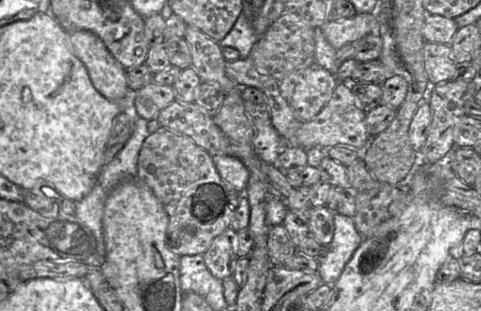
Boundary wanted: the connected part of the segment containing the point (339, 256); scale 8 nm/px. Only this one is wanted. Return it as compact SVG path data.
M334 213L333 240L319 262L318 274L324 284L335 284L346 264L364 240L357 231L352 217Z

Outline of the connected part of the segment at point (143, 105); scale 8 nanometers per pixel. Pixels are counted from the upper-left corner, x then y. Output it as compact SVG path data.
M151 82L136 91L134 97L135 112L146 120L155 119L159 112L174 100L175 93L172 86Z

